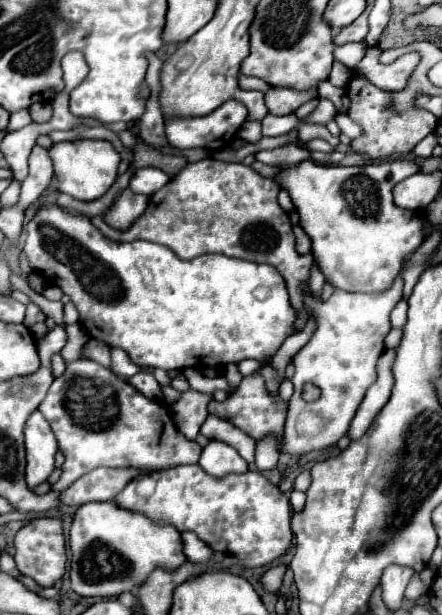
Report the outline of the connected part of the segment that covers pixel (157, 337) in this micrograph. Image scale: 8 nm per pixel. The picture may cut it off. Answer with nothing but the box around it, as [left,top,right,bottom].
[24,204,294,370]

